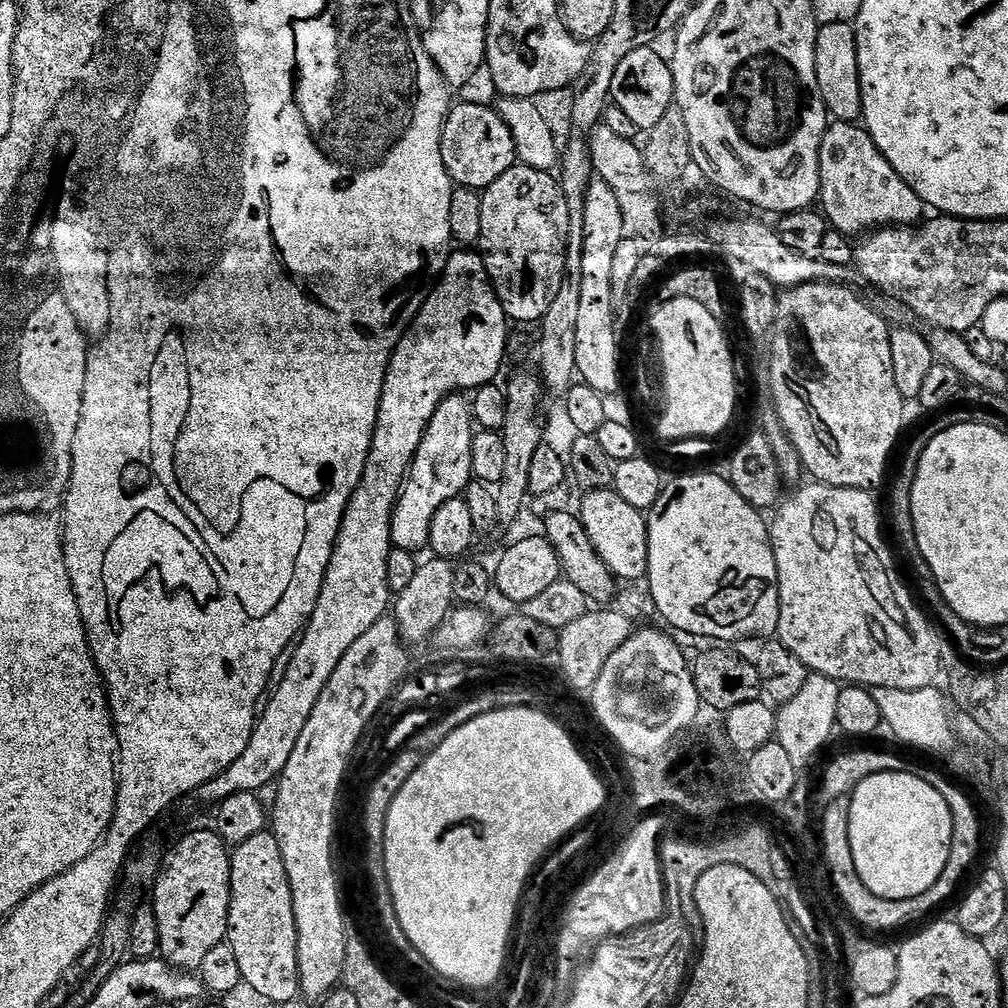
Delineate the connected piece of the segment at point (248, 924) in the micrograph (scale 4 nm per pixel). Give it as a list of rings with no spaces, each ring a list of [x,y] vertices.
[[[271,831],[260,832],[254,838],[235,845],[231,853],[231,896],[226,913],[226,944],[237,956],[240,979],[254,986],[258,994],[272,1000],[273,1005],[288,1004],[301,995],[300,967],[296,965],[296,919],[292,891],[282,862],[280,847]]]

